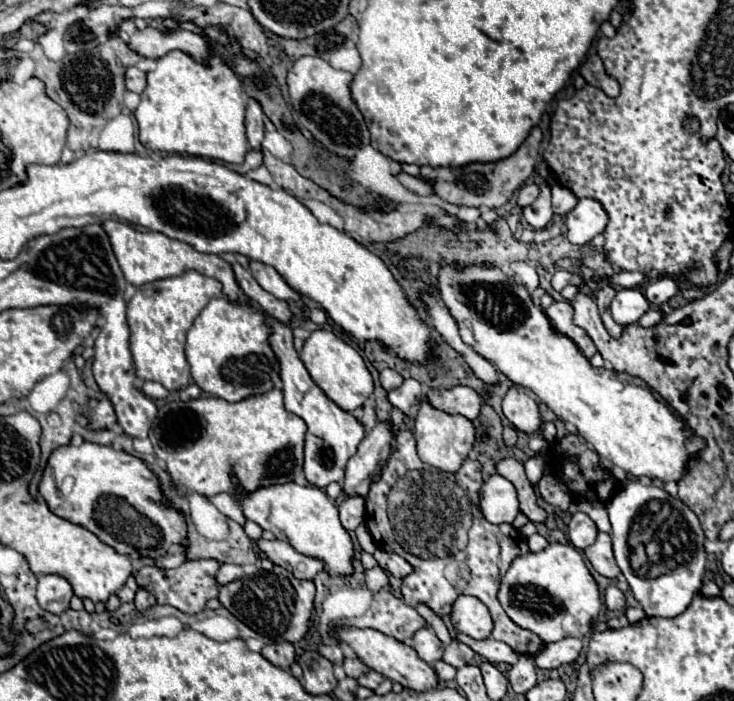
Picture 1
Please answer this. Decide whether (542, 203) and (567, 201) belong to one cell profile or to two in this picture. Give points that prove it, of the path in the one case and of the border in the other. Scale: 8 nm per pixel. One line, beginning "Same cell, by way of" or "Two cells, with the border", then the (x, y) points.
Two cells, with the border (548, 182), (548, 186), (552, 195), (552, 210), (554, 214)

